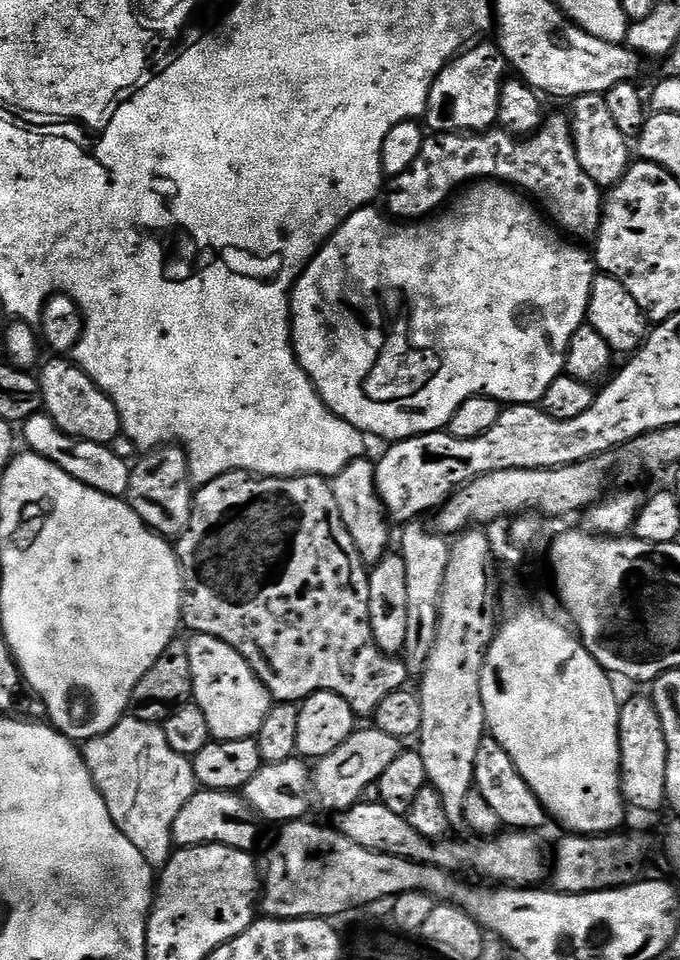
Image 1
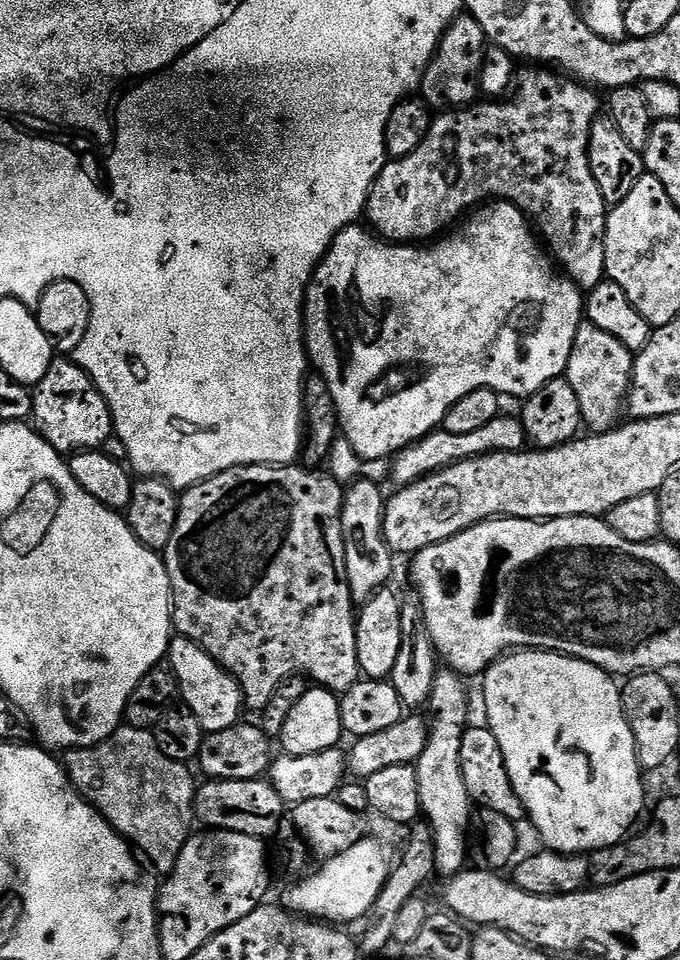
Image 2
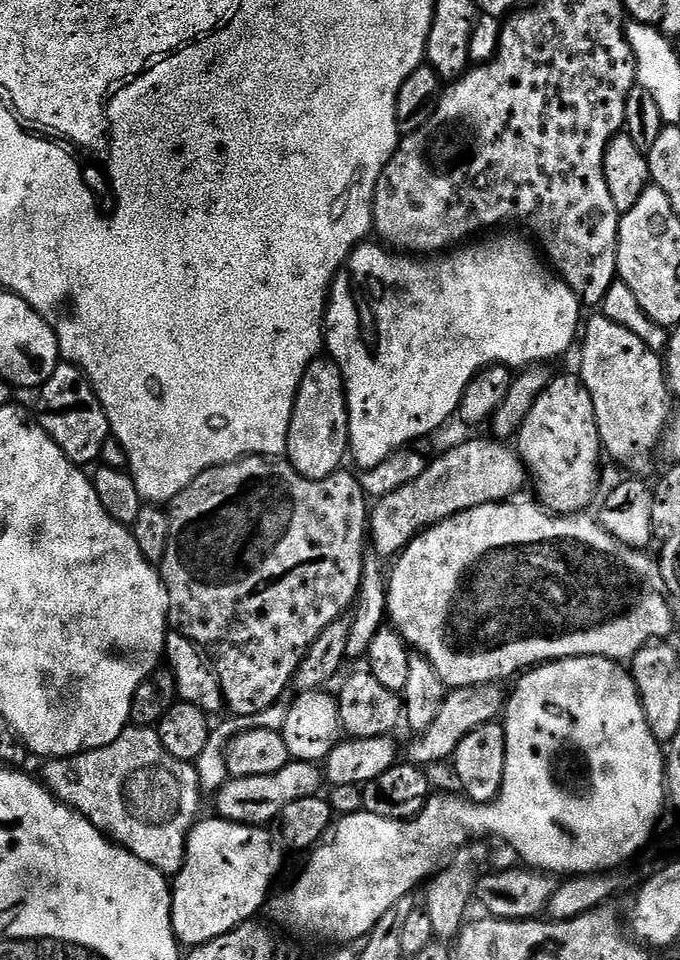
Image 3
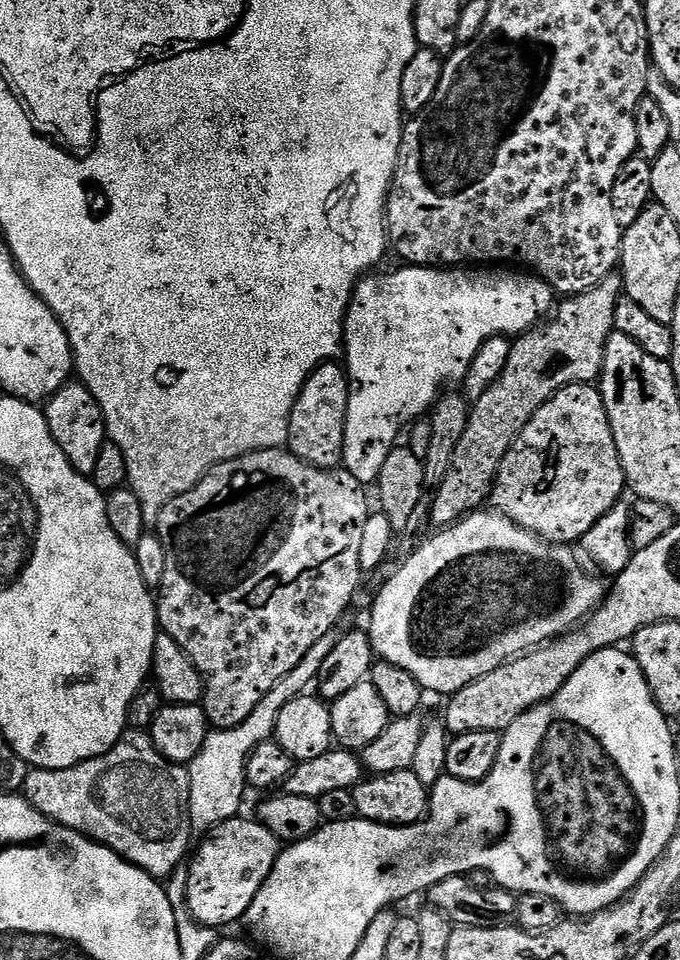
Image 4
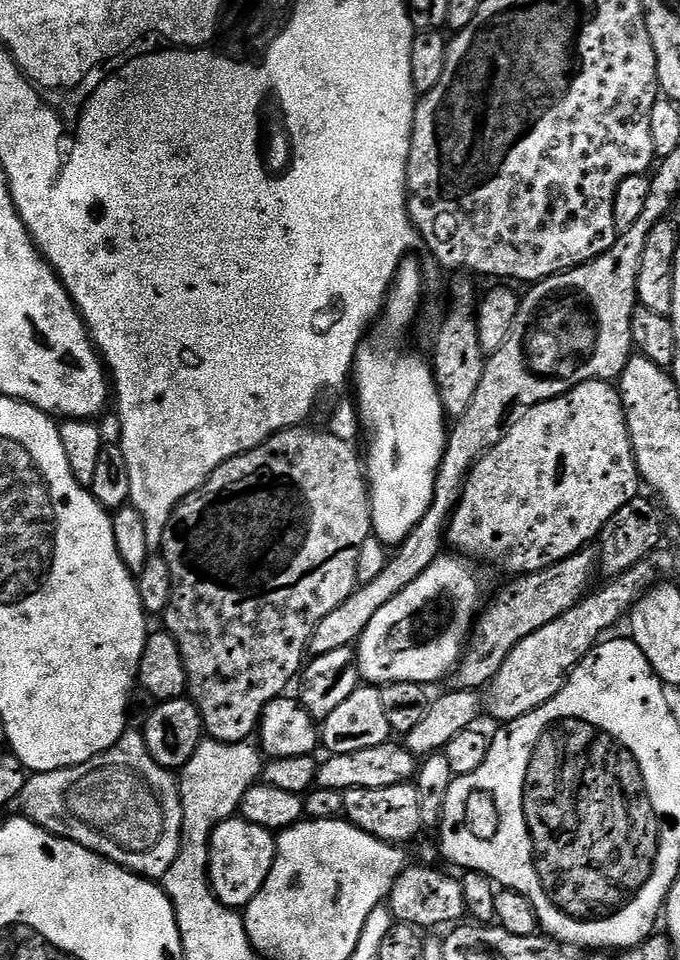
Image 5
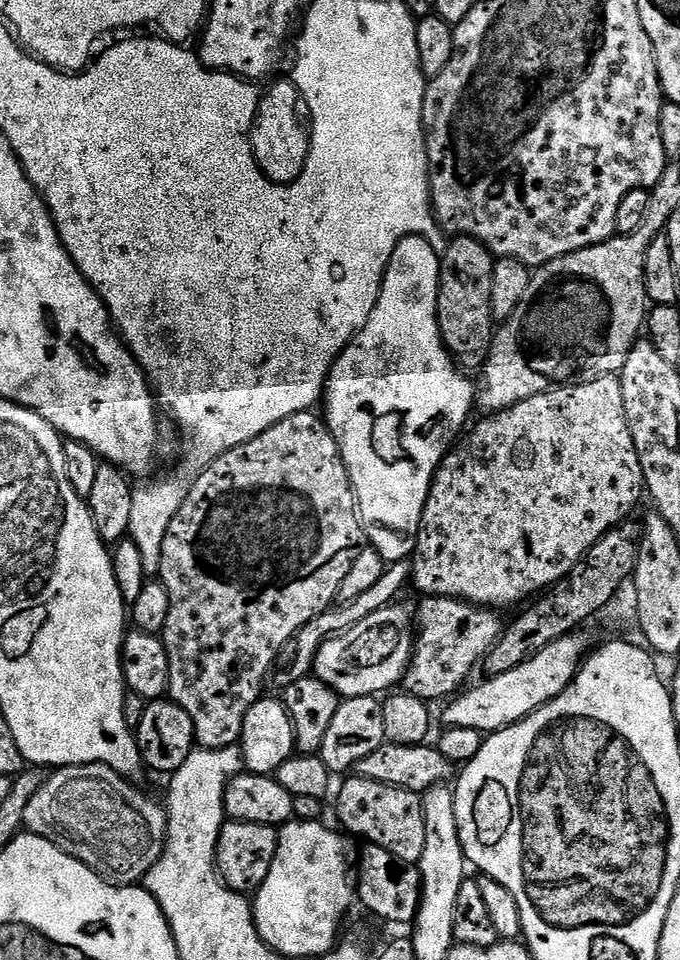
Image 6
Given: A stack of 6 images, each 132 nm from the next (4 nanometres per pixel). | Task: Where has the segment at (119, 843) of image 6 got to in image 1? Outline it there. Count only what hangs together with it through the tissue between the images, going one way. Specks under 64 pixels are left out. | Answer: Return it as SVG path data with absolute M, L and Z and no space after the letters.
M130 714L106 734L83 741L82 751L94 786L98 786L118 830L142 850L142 858L152 869L163 869L174 851L174 818L198 790L191 759L166 742L161 725L142 722Z

